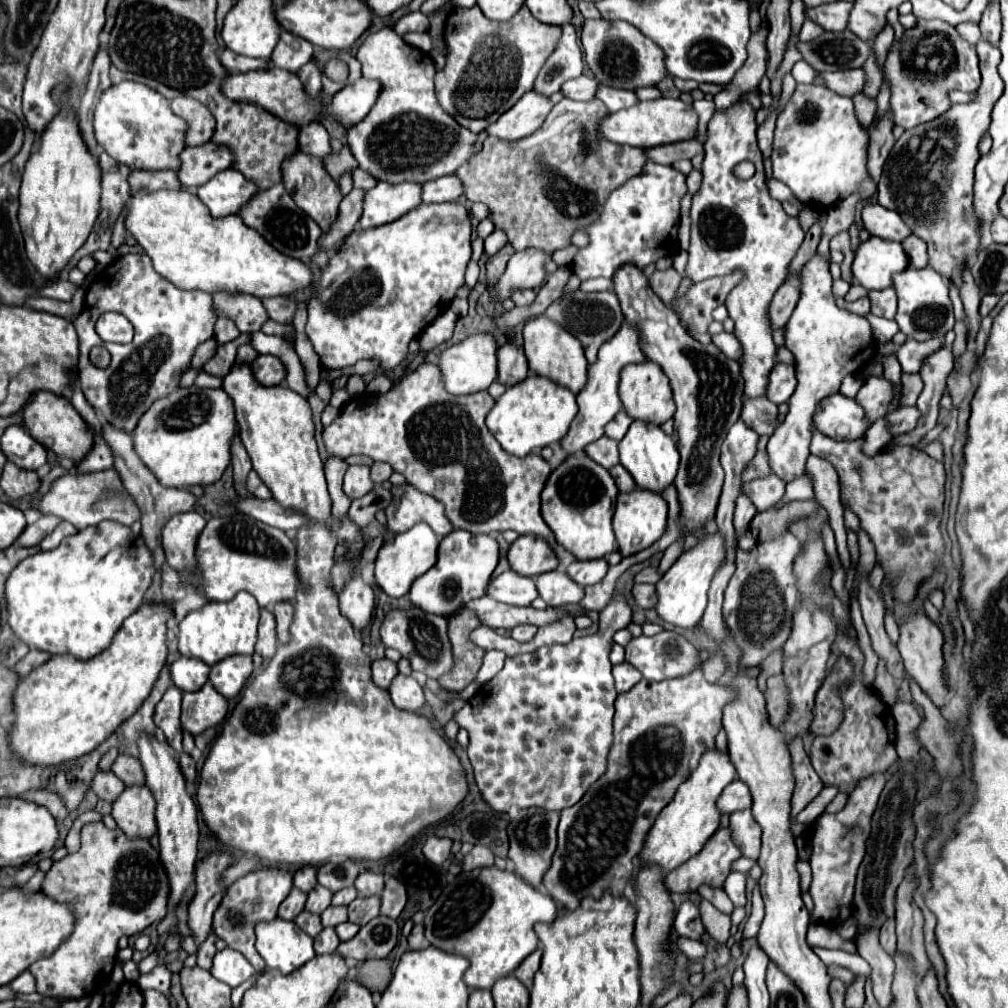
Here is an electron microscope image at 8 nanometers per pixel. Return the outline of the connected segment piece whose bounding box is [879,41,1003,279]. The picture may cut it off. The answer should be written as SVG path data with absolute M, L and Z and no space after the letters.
M979 41L975 45L981 67L981 87L977 91L977 99L969 105L953 105L943 117L929 121L925 125L917 125L907 129L901 139L891 149L889 159L885 161L883 175L879 181L879 203L889 207L901 215L901 219L913 229L913 235L921 237L929 247L929 267L941 273L945 279L951 279L955 271L969 261L971 255L979 249L979 223L973 213L973 169L979 161L979 141L991 123L991 109L995 101L1003 93L1003 81L997 73L997 65L1001 61L1001 51L997 45L989 45L987 41Z

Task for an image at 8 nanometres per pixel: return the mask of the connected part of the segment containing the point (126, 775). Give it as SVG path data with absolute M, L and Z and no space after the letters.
M119 753L111 771L125 783L125 785L135 785L135 783L143 783L145 781L145 773L143 767L139 763L137 757L131 757L127 753Z

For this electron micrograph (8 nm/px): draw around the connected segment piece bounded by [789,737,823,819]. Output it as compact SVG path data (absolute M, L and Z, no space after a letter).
M801 737L789 743L789 753L791 753L791 769L795 777L795 789L791 797L791 819L795 819L809 805L809 801L813 801L819 795L823 785L817 773L813 773L813 765L809 765L809 757L803 751Z

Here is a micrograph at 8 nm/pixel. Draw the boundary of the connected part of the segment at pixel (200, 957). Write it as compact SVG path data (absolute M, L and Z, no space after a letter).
M211 933L211 935L207 937L207 941L205 941L205 943L199 947L199 951L197 951L197 967L209 971L211 965L213 965L215 951L217 951L217 949L215 949L215 935Z

